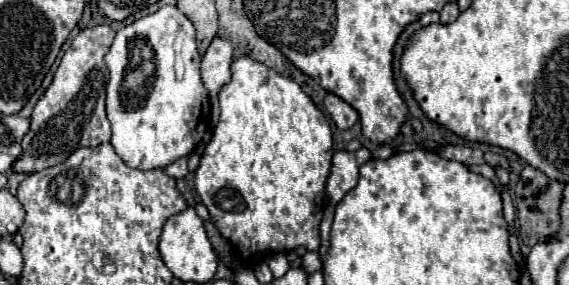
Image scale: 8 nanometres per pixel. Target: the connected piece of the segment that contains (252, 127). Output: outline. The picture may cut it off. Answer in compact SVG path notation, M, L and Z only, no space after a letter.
M239 57L231 63L231 73L231 81L219 91L221 117L195 169L195 189L217 231L235 245L245 263L255 263L255 255L287 253L295 247L317 251L325 181L331 173L333 159L331 125L293 79L279 75L263 63Z

